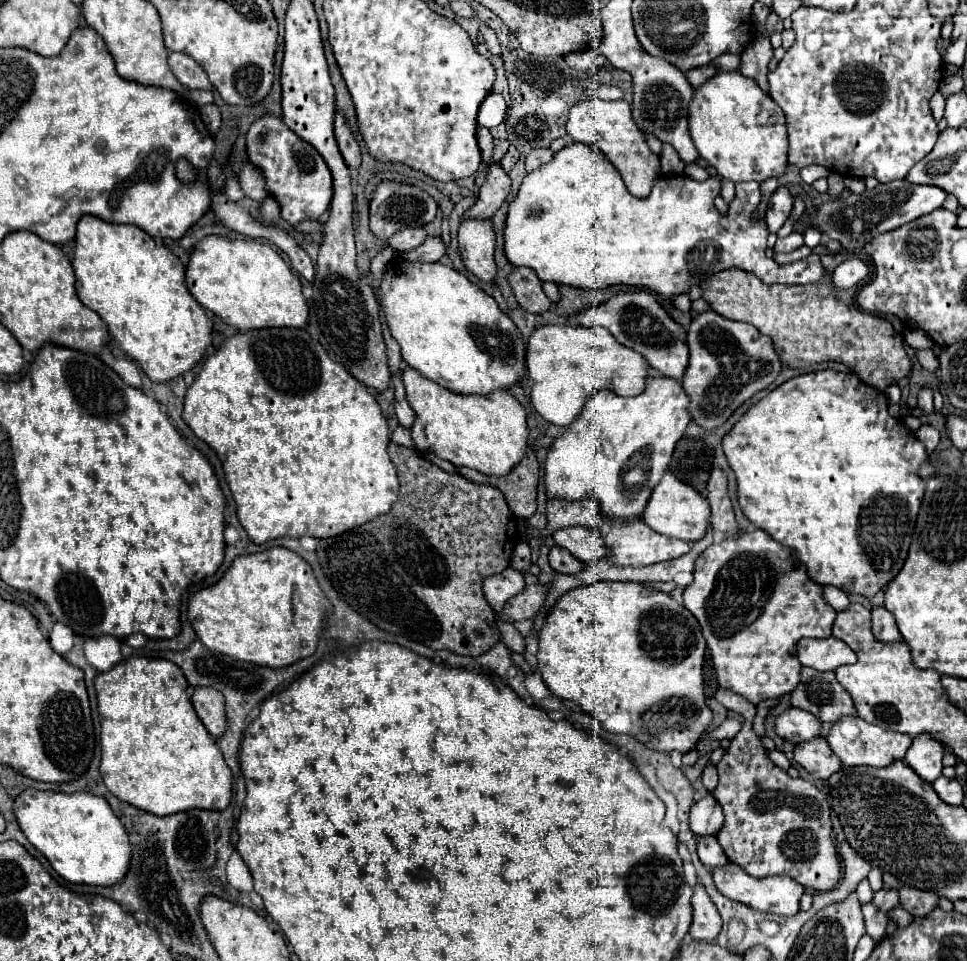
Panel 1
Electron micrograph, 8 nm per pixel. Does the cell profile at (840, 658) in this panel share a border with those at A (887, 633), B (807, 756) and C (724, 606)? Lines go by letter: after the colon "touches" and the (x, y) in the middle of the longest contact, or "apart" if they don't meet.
A: apart
B: apart
C: touches (804, 638)

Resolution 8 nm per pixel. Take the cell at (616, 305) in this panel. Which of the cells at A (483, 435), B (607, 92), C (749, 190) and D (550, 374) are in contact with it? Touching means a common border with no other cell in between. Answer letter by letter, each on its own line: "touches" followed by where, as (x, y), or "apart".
A: apart
B: apart
C: touches (649, 291)
D: touches (617, 340)

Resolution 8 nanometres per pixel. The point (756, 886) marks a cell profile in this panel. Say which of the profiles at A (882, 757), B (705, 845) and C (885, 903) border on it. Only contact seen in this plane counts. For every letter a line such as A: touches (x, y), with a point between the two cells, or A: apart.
A: apart
B: touches (720, 866)
C: apart

